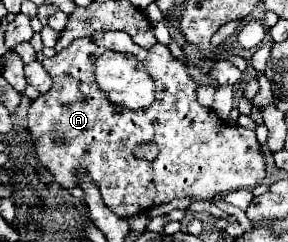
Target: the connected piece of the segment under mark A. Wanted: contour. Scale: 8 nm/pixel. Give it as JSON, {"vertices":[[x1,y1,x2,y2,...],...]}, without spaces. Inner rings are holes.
{"vertices":[[94,32,92,36,74,40,54,58,44,58,42,66,48,70,54,84,46,94,38,96,28,110,28,130,34,136,34,152,38,160,52,172,54,180,66,188,78,186,76,166,80,164,98,186,104,204,116,216,130,218,142,210,150,210,152,206,172,202,174,198,192,196,196,200,210,200,222,192,254,188,264,180,264,154,256,134,242,126,224,124,212,110,200,106,196,100,198,84,190,76,188,66,174,58,164,44,144,50,134,44,126,32],[106,50,130,52,146,68,154,80,154,104,150,104,150,108,138,108,138,112,130,112,130,108,118,108,118,104,110,104,110,100,106,100,106,94,94,80,94,62],[146,142,154,142,158,146,158,158,152,162,134,156,134,148]]}

